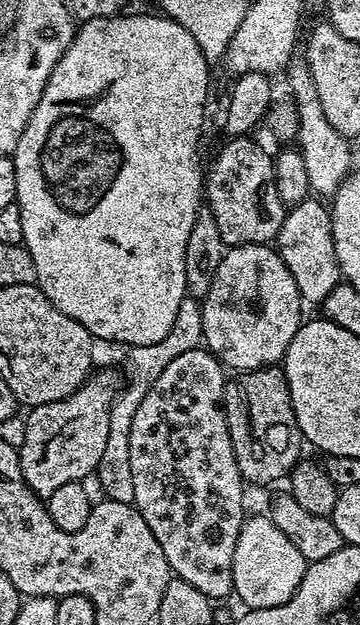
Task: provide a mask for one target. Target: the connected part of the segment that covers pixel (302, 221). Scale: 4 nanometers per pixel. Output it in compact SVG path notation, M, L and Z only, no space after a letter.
M309 196L291 207L274 239L274 249L282 256L282 264L290 268L290 276L294 276L294 284L298 284L298 292L305 303L323 304L326 296L342 281L338 256L334 252L332 215L329 207L320 202L323 201Z

